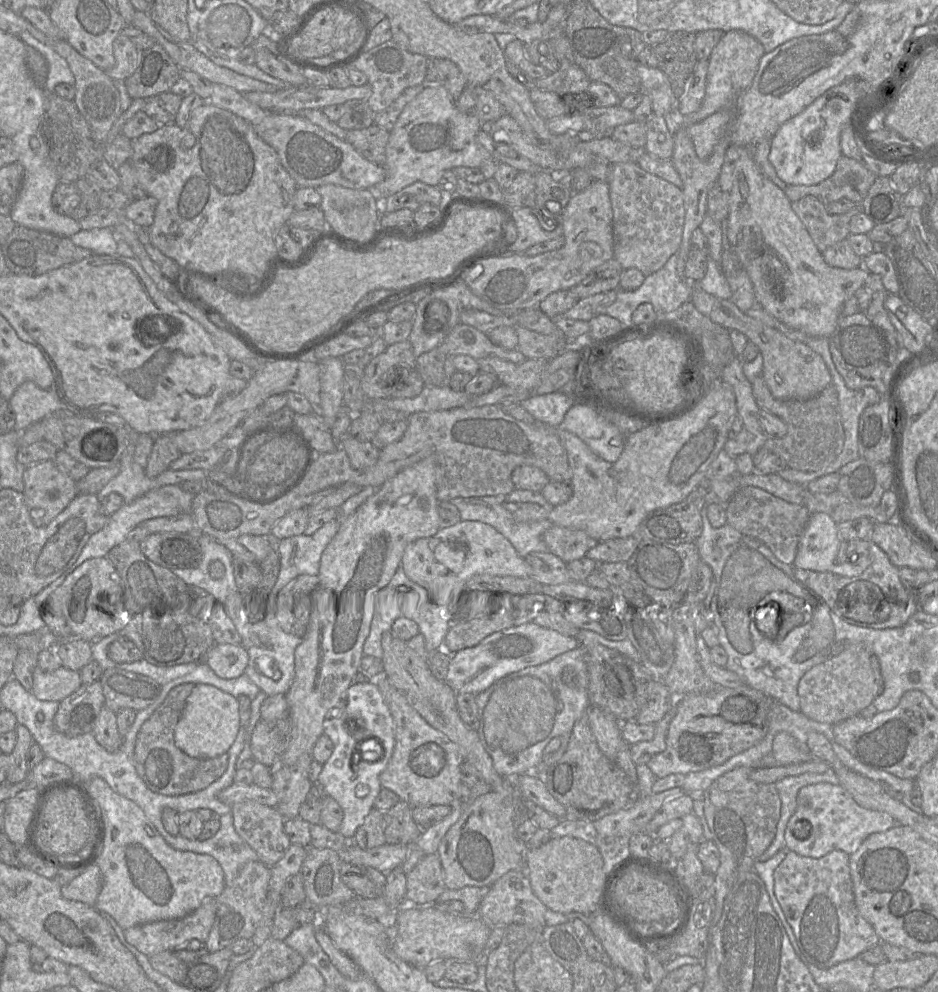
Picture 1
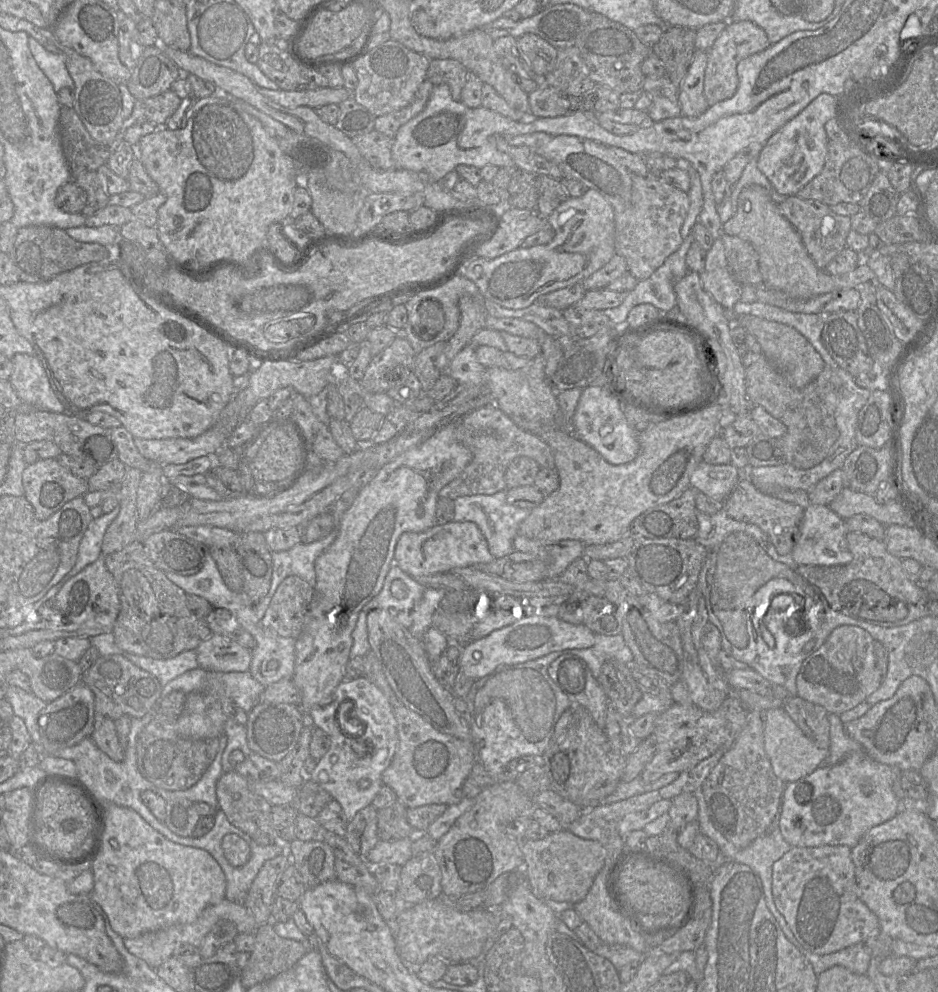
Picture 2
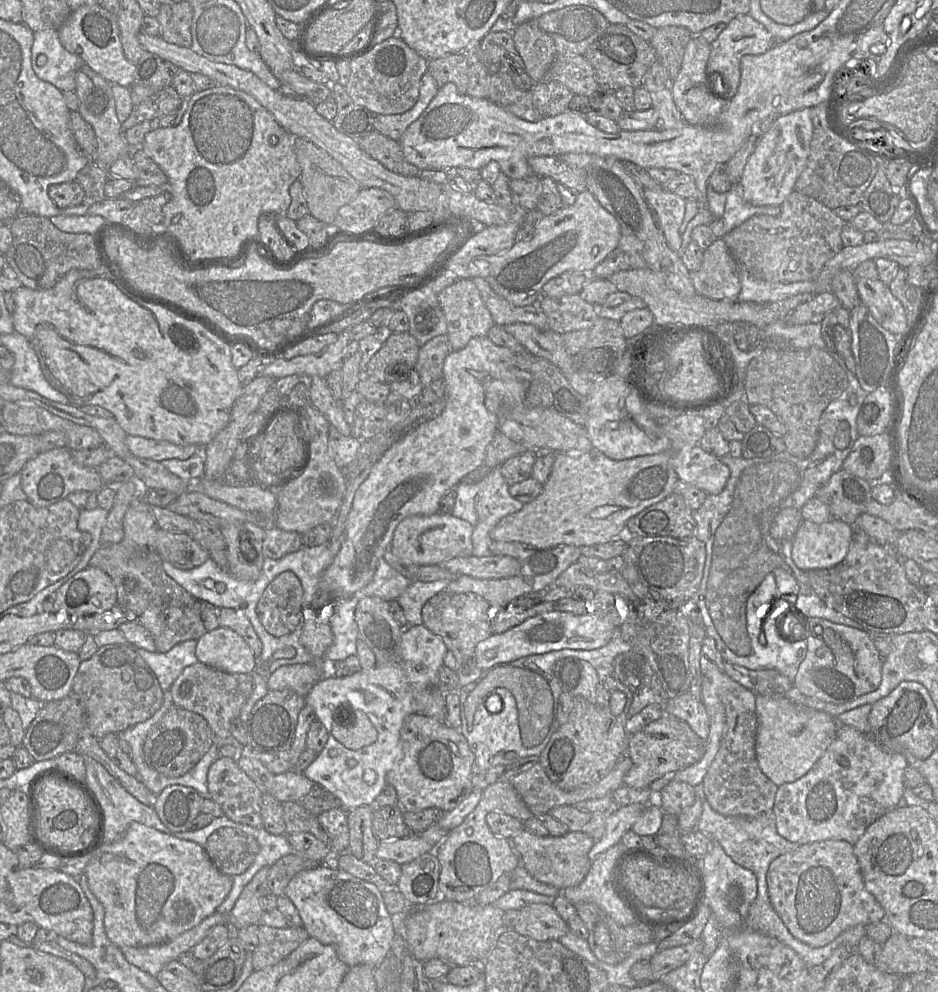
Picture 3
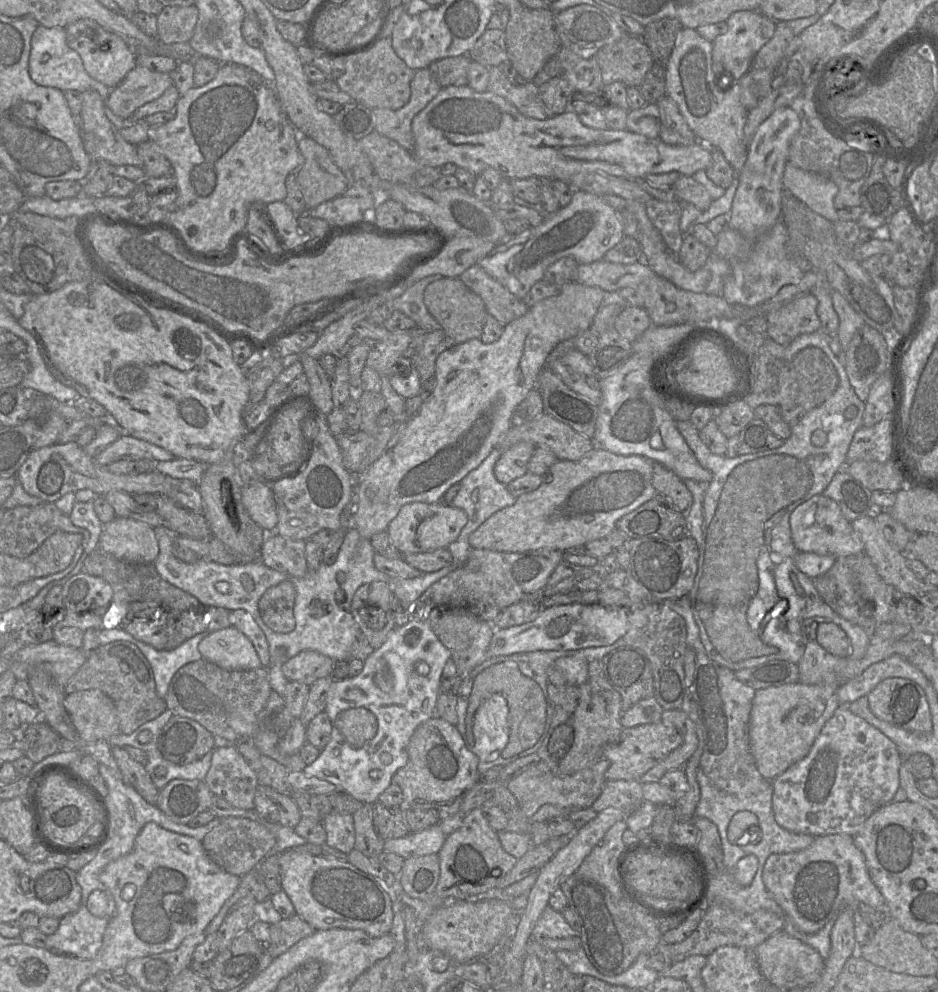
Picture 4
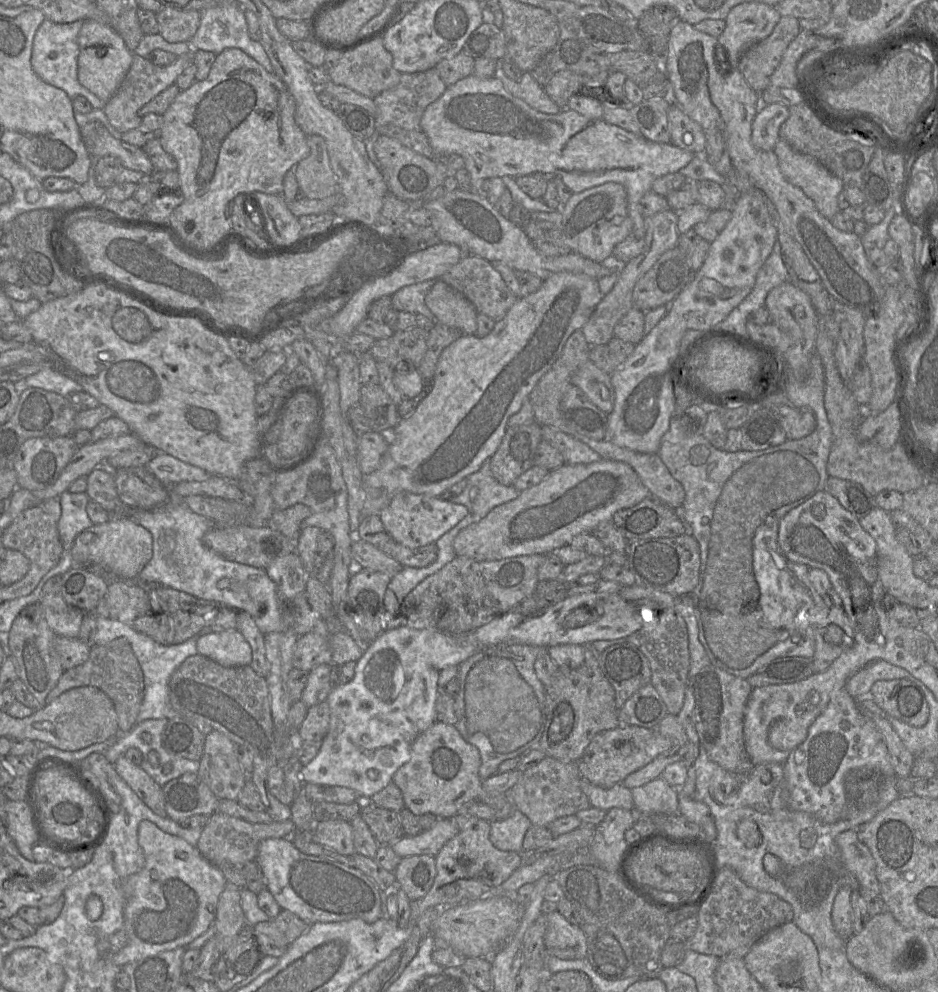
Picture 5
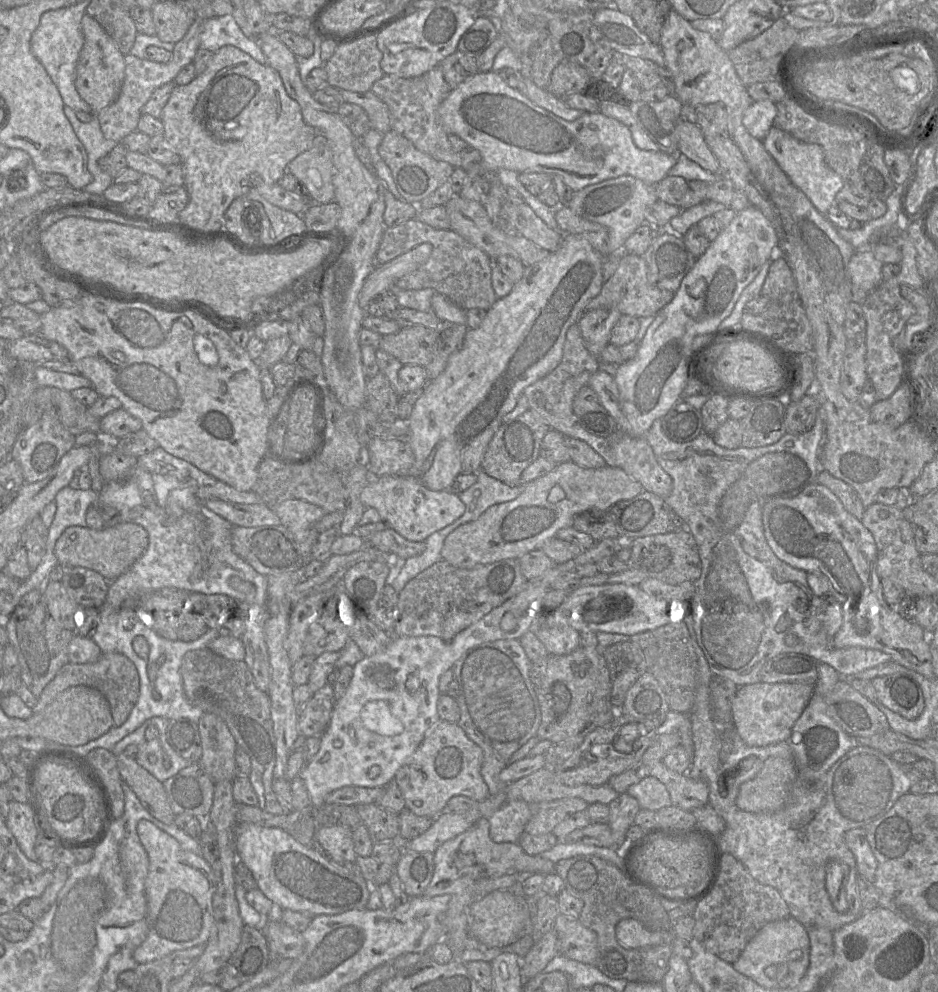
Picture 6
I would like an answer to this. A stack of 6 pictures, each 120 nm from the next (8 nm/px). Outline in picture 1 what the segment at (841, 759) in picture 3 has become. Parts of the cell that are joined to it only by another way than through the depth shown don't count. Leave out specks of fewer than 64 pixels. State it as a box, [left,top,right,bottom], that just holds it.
[785,784,895,858]

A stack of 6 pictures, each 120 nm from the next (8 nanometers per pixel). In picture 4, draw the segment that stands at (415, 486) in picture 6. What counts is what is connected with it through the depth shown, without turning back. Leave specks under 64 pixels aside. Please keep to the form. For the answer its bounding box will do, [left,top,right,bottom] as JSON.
[386,502,467,555]

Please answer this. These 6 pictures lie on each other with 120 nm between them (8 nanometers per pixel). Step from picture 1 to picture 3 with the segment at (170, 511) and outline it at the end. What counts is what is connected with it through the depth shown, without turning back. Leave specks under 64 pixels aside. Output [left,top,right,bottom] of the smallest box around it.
[66,507,109,580]

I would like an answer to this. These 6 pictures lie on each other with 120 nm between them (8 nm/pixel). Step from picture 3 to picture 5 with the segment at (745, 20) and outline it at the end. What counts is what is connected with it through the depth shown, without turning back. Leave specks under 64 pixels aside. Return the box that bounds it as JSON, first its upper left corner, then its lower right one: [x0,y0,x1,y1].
[716,2,781,73]

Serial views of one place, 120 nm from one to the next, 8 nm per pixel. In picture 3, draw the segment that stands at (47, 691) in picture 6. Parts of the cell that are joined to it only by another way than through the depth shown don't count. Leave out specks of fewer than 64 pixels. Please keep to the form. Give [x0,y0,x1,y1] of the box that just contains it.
[72,644,164,739]

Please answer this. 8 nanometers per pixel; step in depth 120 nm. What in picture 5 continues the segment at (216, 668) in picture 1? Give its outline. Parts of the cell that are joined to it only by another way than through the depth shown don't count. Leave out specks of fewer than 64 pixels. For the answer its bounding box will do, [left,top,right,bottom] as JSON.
[197,629,252,667]

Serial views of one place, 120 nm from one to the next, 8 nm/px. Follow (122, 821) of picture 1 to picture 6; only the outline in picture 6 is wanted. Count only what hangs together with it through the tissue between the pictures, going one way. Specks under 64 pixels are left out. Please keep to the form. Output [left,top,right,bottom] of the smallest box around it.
[133,820,216,964]

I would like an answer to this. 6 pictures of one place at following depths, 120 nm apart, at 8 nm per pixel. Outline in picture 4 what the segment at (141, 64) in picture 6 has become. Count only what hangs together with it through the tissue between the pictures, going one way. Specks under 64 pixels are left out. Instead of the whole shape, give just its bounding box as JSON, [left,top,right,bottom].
[105,65,173,120]

